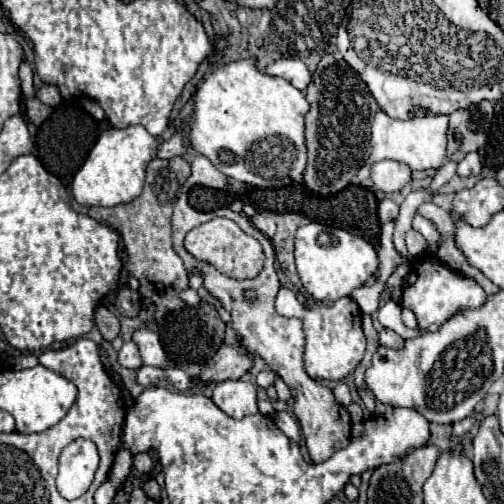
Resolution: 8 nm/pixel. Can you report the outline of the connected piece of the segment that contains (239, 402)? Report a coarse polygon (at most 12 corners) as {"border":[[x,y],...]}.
{"border":[[251,382],[215,384],[211,400],[231,418],[257,414]]}

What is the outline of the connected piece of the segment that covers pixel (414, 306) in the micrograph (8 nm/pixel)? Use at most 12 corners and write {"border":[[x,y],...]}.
{"border":[[437,258],[411,268],[401,306],[419,328],[445,324],[457,310],[481,308],[473,278]]}

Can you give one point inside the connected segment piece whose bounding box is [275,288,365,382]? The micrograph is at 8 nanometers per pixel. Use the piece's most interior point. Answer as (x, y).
(334, 343)

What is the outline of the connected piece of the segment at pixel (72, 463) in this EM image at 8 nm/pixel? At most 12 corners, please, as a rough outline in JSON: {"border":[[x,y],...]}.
{"border":[[73,440],[59,456],[57,490],[75,500],[91,486],[97,446]]}

